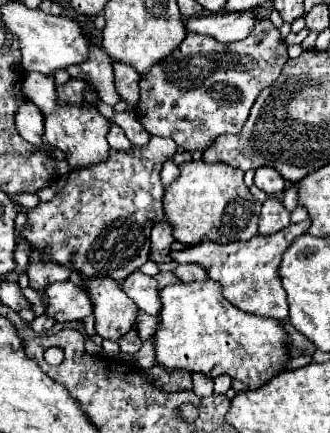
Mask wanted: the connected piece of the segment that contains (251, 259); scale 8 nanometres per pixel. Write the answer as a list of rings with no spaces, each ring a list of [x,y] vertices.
[[[304,220],[298,224],[290,224],[284,230],[270,234],[270,236],[258,234],[248,242],[216,244],[212,240],[206,240],[196,246],[190,246],[182,252],[172,252],[172,258],[180,264],[198,262],[198,264],[206,266],[208,278],[220,282],[226,300],[234,302],[234,306],[238,306],[240,310],[258,314],[258,316],[270,316],[270,318],[284,320],[284,318],[288,318],[288,304],[286,304],[286,290],[282,288],[280,274],[278,274],[280,258],[282,258],[284,250],[290,246],[290,242],[294,242],[298,236],[306,234],[310,230],[310,226],[312,226],[310,220]]]

